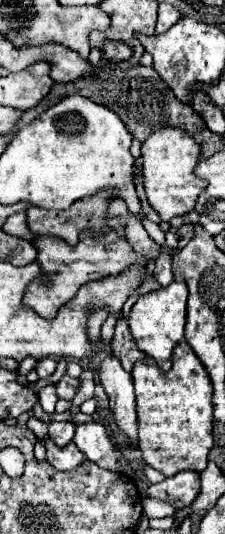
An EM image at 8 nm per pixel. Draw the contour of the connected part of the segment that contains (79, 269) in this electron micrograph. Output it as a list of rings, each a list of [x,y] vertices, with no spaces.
[[[108,231],[106,235],[90,235],[82,233],[78,245],[70,247],[62,239],[54,235],[40,235],[32,241],[38,251],[36,263],[40,265],[42,277],[28,283],[24,293],[24,307],[42,315],[44,319],[54,319],[58,309],[76,297],[78,289],[90,281],[100,281],[104,277],[122,273],[132,263],[144,263],[140,255],[134,253],[130,243],[124,237],[118,237],[116,231]]]

